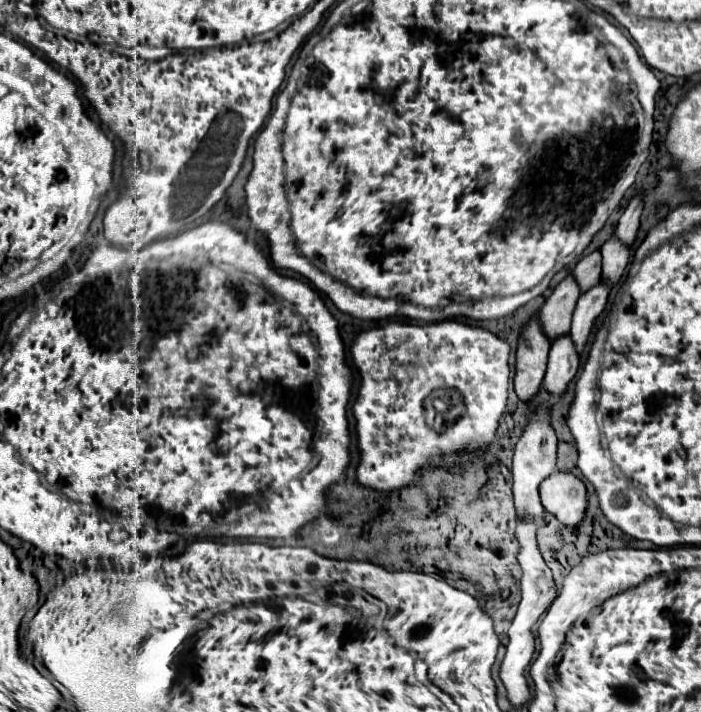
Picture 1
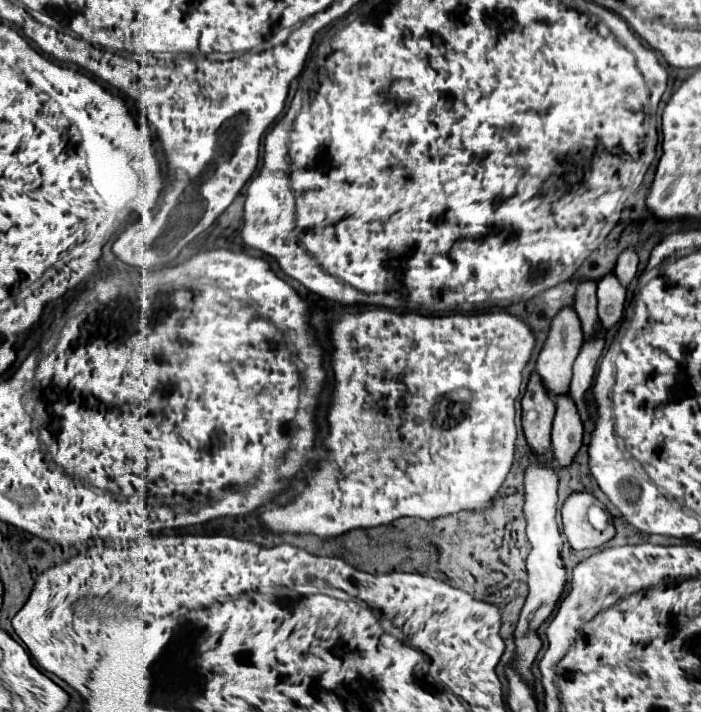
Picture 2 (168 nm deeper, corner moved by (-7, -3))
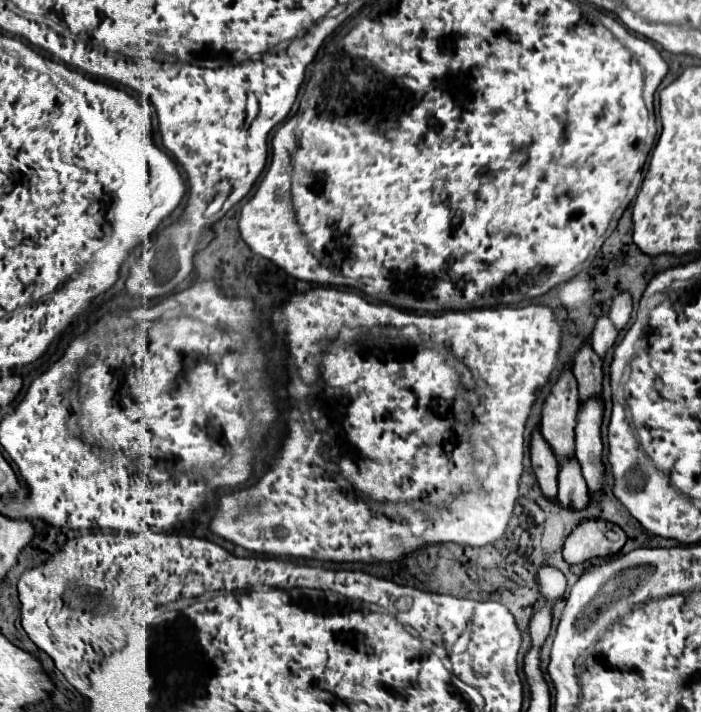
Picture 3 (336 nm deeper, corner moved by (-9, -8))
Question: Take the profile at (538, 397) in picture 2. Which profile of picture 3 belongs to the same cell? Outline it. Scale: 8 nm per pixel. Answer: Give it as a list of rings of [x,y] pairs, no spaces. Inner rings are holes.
[[[536,428],[532,432],[532,440],[530,440],[530,460],[532,460],[532,468],[534,474],[538,478],[538,484],[542,488],[542,492],[554,500],[556,498],[556,476],[558,476],[558,460],[556,454],[552,452],[552,448],[548,446],[548,442],[540,436],[540,428]]]

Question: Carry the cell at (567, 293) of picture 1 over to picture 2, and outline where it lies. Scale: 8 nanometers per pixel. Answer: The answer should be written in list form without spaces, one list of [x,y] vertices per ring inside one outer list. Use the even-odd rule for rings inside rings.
[[[572,307],[562,309],[554,321],[552,321],[552,329],[548,333],[548,339],[540,351],[538,363],[536,363],[536,373],[540,375],[546,391],[550,393],[550,397],[558,397],[558,395],[566,395],[568,387],[570,387],[570,379],[572,379],[572,365],[578,357],[578,351],[582,349],[584,343],[584,335],[582,335],[582,327],[578,323],[576,311],[572,311]]]

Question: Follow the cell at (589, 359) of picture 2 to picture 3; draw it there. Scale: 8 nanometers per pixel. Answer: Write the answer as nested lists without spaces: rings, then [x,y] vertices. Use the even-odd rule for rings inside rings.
[[[590,396],[578,406],[576,418],[576,458],[580,460],[582,474],[588,484],[588,492],[596,492],[602,486],[602,440],[600,426],[604,418],[604,400]]]

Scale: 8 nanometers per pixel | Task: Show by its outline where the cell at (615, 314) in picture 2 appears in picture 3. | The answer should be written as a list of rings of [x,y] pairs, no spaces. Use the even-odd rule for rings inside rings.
[[[608,314],[600,316],[596,320],[596,324],[594,324],[594,330],[592,330],[592,346],[594,346],[596,354],[604,358],[606,352],[608,352],[608,348],[616,342],[616,338],[618,338],[618,330],[612,324],[610,316]]]

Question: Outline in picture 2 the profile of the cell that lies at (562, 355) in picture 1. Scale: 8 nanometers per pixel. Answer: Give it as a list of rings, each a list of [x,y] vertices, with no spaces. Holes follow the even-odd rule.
[[[560,395],[554,399],[554,403],[556,403],[556,417],[552,425],[554,459],[560,467],[568,467],[582,447],[584,427],[570,395]]]

